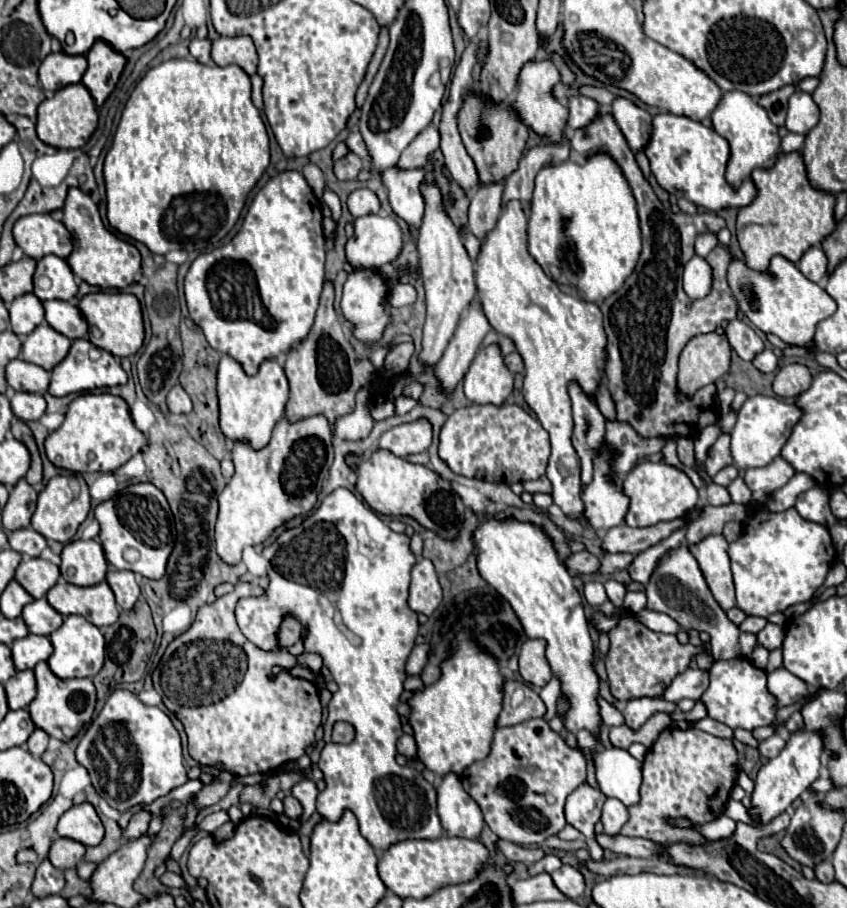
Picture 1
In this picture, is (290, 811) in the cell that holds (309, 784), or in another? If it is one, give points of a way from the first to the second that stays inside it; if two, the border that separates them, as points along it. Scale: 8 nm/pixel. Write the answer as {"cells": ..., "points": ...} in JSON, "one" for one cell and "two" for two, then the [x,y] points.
{"cells":"two","points":[[283,801],[288,796],[298,799],[303,806],[301,818]]}

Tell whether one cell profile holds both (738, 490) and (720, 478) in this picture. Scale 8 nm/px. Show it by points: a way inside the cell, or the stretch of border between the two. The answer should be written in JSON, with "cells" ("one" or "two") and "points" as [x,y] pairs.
{"cells":"two","points":[[727,488],[741,474]]}

